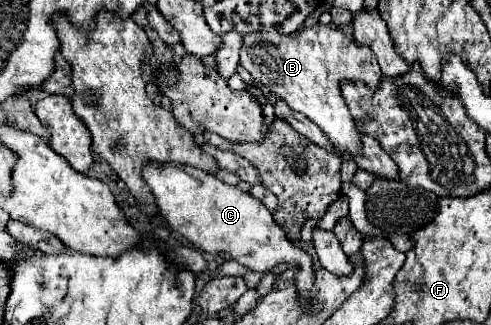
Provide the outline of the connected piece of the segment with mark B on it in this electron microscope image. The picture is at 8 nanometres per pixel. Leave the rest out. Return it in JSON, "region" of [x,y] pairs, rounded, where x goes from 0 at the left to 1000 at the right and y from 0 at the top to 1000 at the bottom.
{"region":[[[640,77],[611,102],[509,102],[497,108],[489,200],[509,218],[521,255],[542,262],[562,298],[578,305],[591,335],[619,348],[640,372],[676,452],[701,477],[737,471],[733,409],[692,286],[692,255],[737,249],[749,274],[774,268],[774,206],[754,145],[733,145],[680,77]]]}

